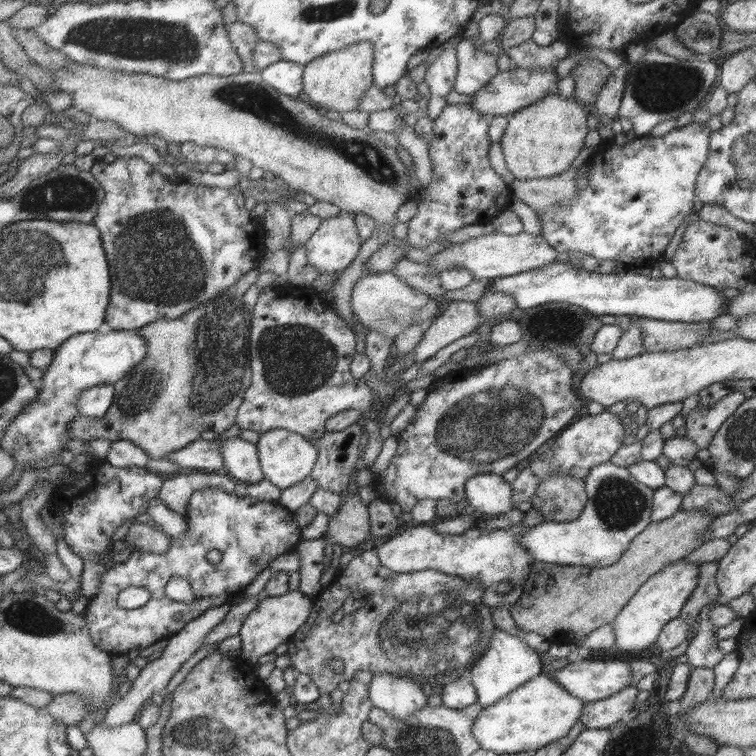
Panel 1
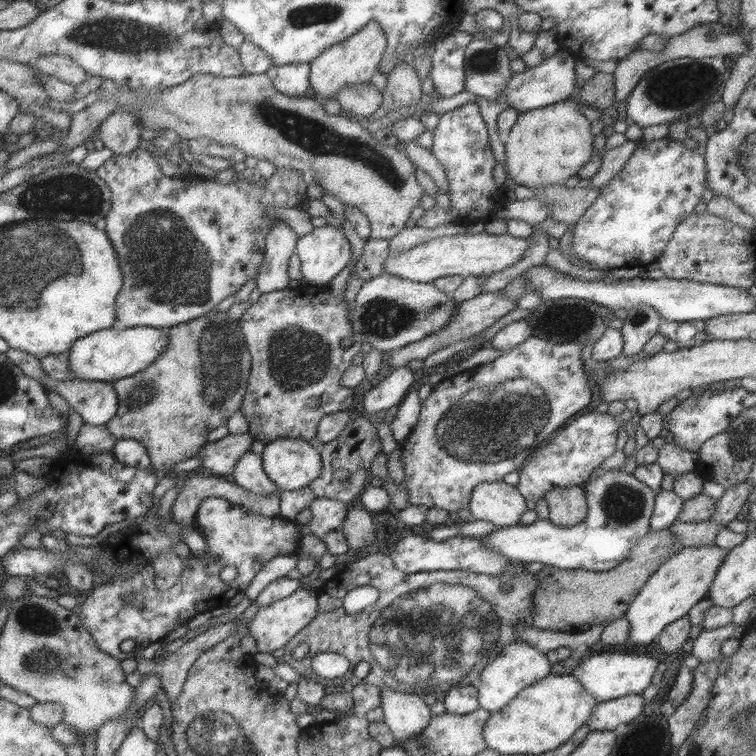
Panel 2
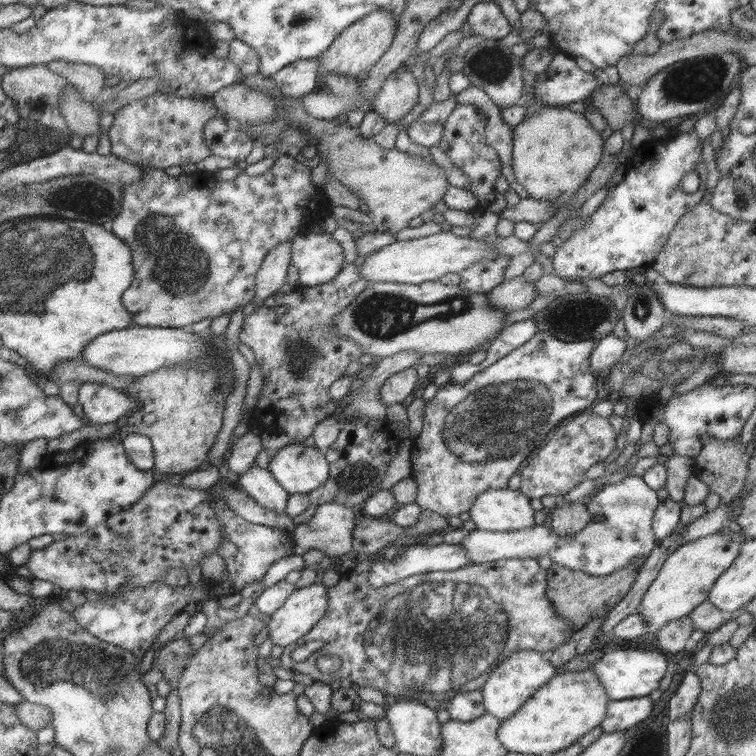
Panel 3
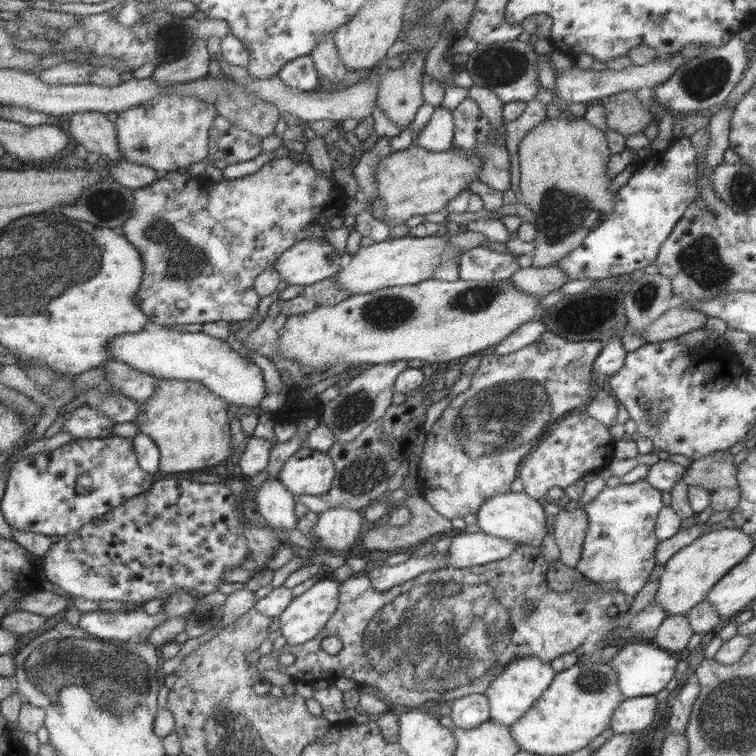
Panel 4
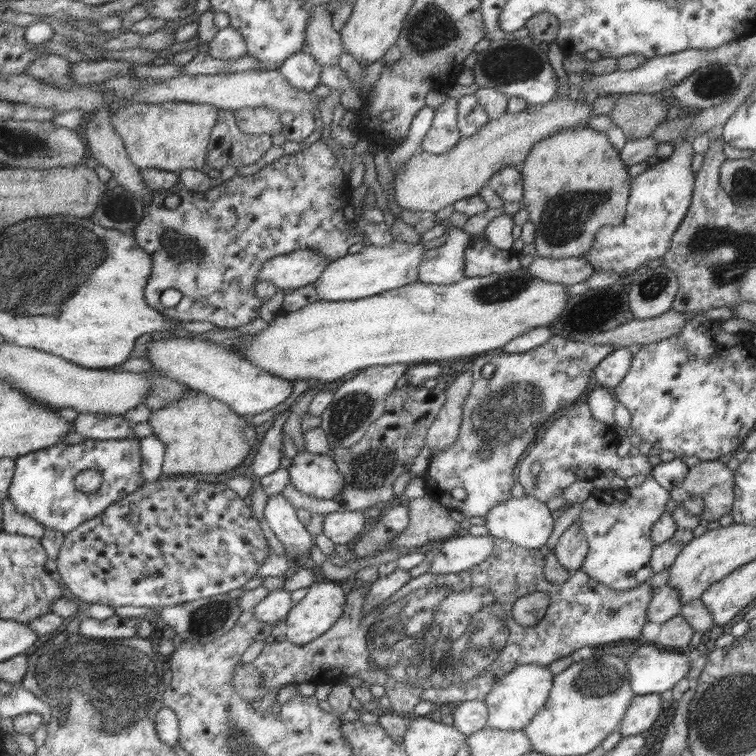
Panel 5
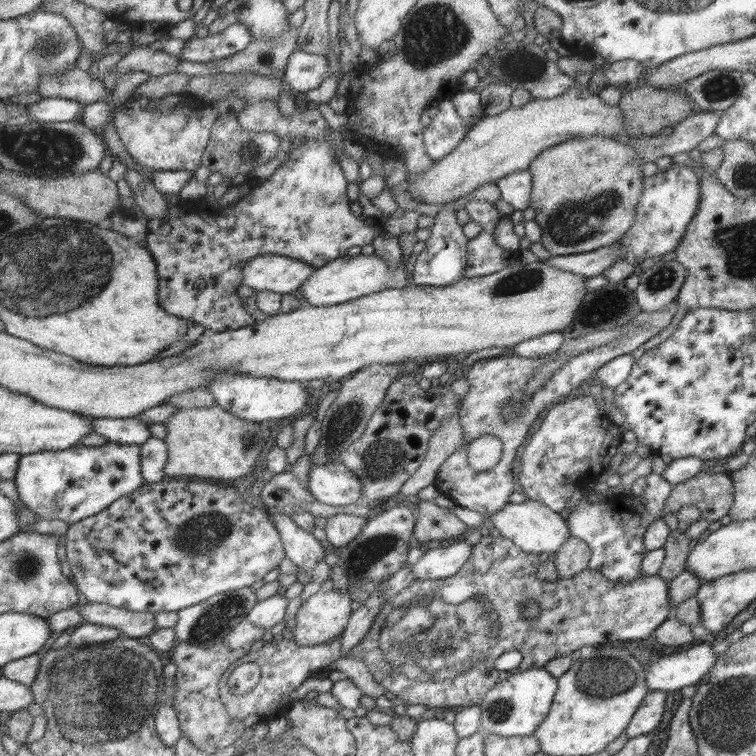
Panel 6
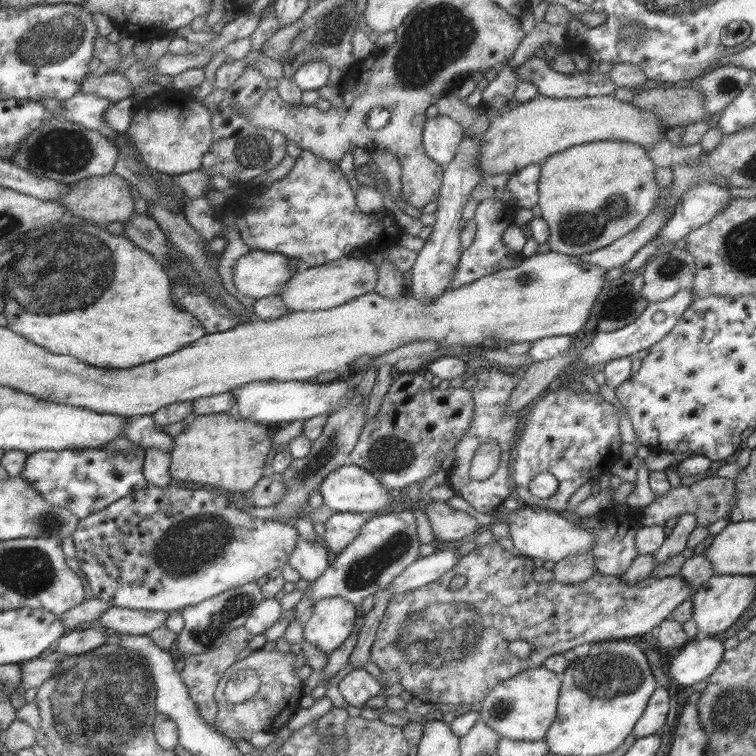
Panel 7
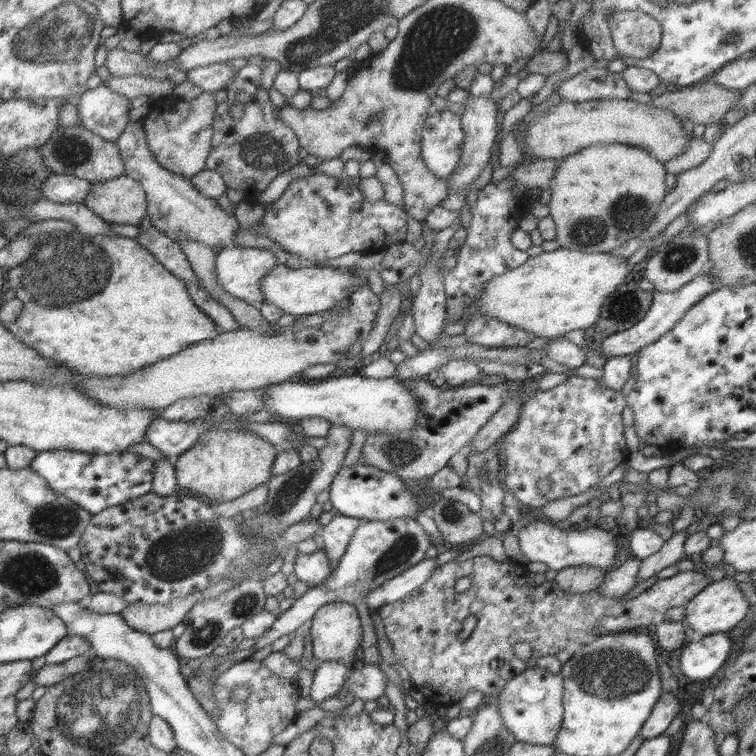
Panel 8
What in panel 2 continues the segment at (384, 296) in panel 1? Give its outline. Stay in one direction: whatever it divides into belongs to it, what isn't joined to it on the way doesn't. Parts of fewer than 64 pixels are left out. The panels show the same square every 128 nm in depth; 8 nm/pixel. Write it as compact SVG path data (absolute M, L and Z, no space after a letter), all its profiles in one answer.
M381 273L363 282L359 288L354 300L353 317L349 320L349 324L355 334L362 336L366 346L383 353L392 352L437 332L451 318L458 304L453 301L451 294L437 291L432 283L413 282L397 275Z

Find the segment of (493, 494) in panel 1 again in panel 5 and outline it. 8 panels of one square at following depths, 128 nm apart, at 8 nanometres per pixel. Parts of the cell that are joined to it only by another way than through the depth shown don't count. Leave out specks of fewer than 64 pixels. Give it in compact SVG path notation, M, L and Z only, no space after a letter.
M524 495L521 498L510 497L505 502L499 502L485 514L487 534L495 539L502 539L521 548L538 550L543 546L553 531L556 514L549 511L545 503Z

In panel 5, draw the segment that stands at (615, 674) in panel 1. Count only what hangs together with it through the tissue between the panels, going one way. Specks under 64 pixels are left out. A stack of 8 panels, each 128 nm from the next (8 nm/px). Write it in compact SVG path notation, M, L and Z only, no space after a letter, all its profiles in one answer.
M641 640L626 659L631 692L641 695L671 690L687 672L690 660L686 656L686 653L657 650L653 644Z

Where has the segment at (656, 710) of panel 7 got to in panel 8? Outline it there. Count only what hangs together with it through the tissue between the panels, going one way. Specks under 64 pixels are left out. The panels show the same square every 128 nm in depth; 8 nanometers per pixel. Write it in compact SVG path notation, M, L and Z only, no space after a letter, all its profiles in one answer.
M662 691L651 707L649 716L641 725L638 735L643 739L648 739L665 734L664 730L669 726L669 722L673 720L677 710L679 710L677 698L667 691Z

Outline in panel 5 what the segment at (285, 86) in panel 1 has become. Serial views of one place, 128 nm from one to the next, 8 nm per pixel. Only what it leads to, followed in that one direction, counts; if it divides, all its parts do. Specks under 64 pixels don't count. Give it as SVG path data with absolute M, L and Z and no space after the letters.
M302 51L285 59L277 70L290 86L303 91L312 91L320 84L319 74L322 67L317 65L313 57Z

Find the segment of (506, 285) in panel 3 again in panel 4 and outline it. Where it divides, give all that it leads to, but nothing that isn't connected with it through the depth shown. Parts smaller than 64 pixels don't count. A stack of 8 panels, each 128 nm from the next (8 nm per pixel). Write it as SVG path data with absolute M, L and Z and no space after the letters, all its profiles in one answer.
M556 264L545 268L520 268L510 276L510 281L519 293L537 297L539 300L569 280Z

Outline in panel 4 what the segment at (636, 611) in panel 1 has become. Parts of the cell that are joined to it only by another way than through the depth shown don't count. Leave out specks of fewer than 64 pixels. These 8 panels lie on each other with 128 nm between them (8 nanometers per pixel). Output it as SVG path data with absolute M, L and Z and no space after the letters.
M723 528L701 534L701 537L675 552L662 568L658 577L658 587L652 602L658 604L666 616L687 614L693 606L701 602L708 590L720 580L733 566L736 566L753 550L749 535L734 528Z

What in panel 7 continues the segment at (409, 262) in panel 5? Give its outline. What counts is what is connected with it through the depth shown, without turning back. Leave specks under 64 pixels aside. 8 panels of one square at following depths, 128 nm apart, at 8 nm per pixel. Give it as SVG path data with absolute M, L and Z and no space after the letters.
M345 256L321 266L302 266L285 283L277 296L283 300L289 311L327 310L372 292L377 280L376 271L366 257Z

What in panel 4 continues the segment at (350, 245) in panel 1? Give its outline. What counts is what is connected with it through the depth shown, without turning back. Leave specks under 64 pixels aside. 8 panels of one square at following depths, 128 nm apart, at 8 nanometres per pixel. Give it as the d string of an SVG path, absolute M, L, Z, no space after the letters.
M299 239L278 256L274 267L289 285L307 286L334 276L339 256L332 245L321 239Z

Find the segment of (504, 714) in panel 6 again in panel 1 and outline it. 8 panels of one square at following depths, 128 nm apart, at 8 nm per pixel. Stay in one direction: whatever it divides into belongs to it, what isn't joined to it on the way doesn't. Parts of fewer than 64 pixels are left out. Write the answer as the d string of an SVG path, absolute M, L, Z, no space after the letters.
M495 627L483 654L468 670L469 681L476 692L476 702L482 707L489 706L530 678L542 674L539 657L540 654L527 646L521 638L505 634L503 630Z

